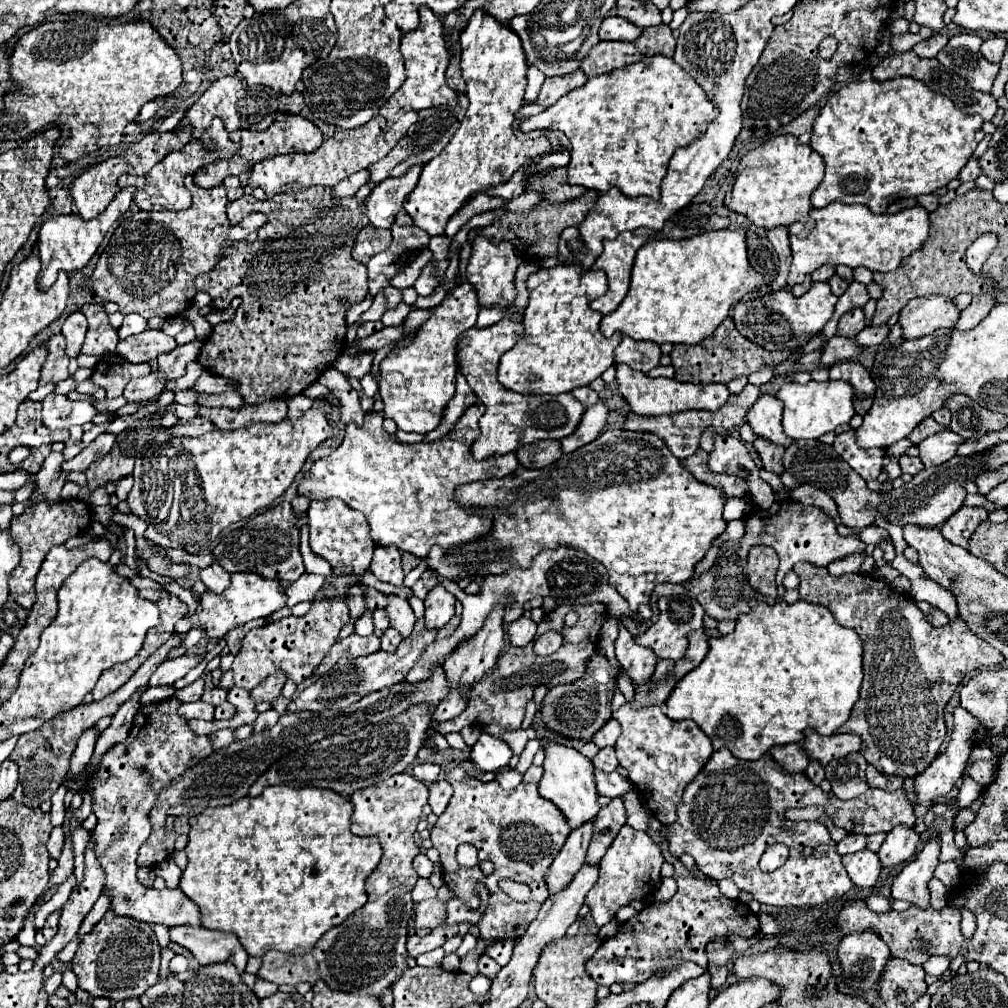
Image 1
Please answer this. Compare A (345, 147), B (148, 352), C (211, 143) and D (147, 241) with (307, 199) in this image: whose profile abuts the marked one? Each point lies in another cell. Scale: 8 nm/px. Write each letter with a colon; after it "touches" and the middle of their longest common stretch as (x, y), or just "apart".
A: touches (301, 188)
B: apart
C: apart
D: touches (237, 241)

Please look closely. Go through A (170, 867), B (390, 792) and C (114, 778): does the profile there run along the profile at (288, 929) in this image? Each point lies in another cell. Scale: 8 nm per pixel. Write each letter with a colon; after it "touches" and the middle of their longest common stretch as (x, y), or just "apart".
A: touches (179, 879)
B: touches (364, 887)
C: touches (193, 902)

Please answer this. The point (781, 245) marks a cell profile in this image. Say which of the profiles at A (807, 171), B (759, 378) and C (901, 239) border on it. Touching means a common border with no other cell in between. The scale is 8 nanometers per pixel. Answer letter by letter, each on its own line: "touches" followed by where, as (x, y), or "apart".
A: touches (777, 226)
B: apart
C: touches (790, 256)

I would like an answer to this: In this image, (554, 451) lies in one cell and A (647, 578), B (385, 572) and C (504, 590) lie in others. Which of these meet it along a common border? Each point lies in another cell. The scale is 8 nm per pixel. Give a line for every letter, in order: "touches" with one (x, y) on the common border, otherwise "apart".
A: touches (540, 468)
B: apart
C: apart

